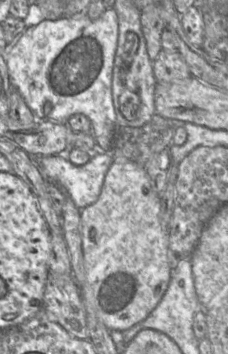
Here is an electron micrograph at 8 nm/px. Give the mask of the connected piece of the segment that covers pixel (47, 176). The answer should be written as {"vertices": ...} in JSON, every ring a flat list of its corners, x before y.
{"vertices":[[97,149,85,165,76,166,63,157,67,152,34,156,34,159,43,178,61,190,65,189,75,205,84,209,100,197,106,173,114,160,109,152,98,152]]}

